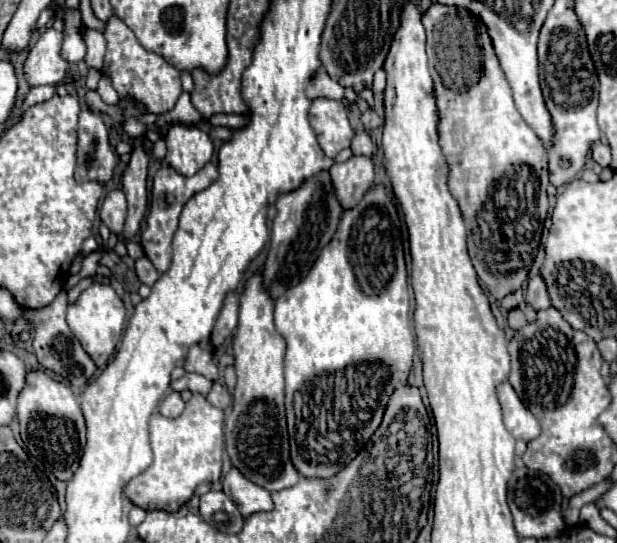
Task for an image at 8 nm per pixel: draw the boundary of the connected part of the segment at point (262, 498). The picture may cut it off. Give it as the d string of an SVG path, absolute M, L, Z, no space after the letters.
M231 469L223 477L223 491L237 503L243 517L249 517L251 513L257 513L257 511L273 509L271 495L265 489L261 489L259 485L245 481L245 477L241 477L241 473L237 473L237 469Z

